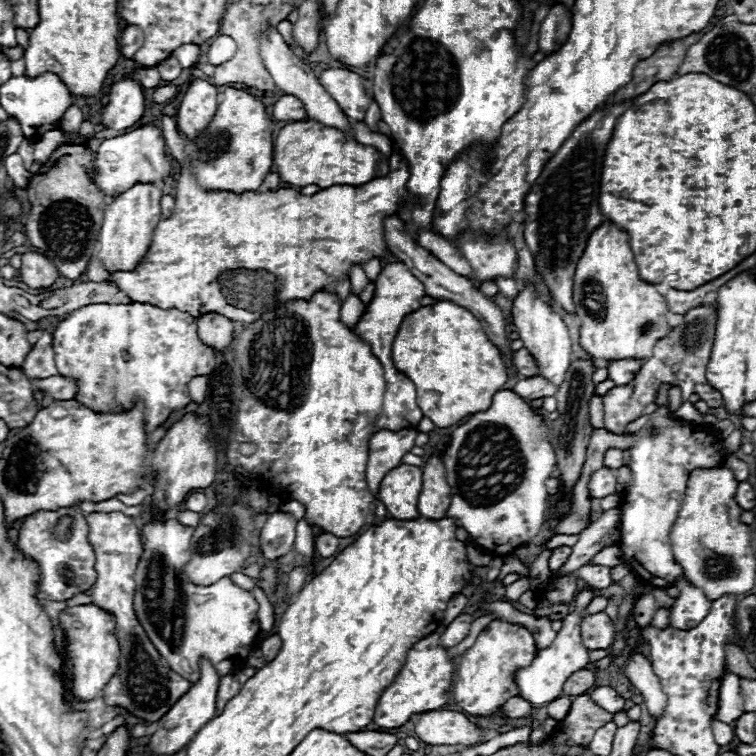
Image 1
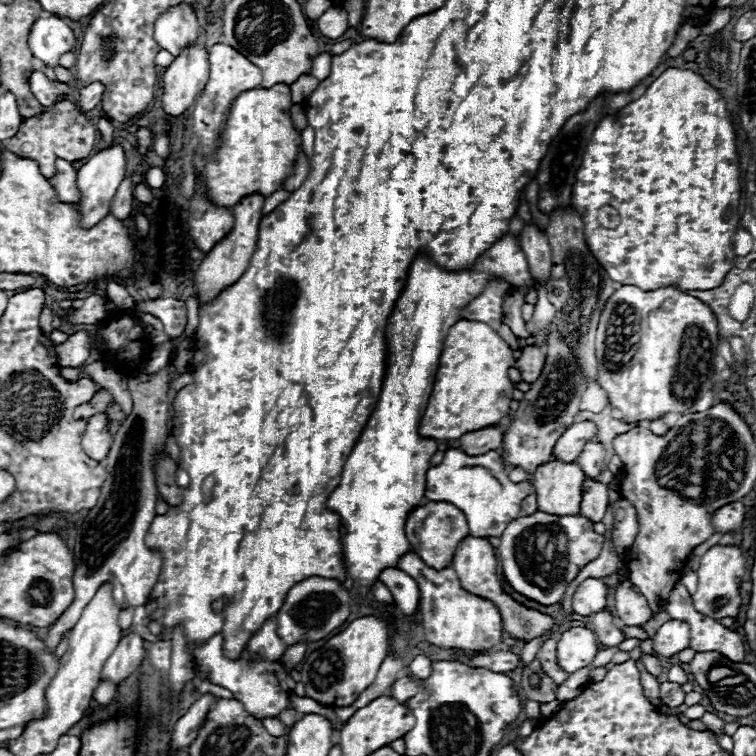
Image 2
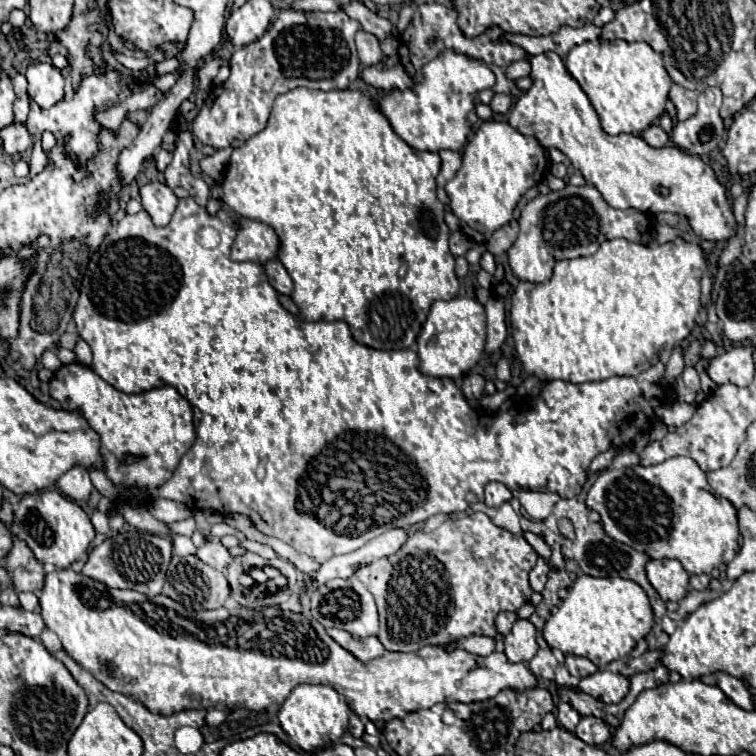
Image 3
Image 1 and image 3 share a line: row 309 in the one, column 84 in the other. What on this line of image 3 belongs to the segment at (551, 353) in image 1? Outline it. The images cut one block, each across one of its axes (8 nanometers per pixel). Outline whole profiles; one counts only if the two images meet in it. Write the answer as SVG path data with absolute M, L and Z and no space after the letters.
M40 490L24 494L14 510L12 534L22 540L42 564L54 564L56 568L68 568L74 560L80 560L94 540L94 528L88 514L70 498L56 490Z

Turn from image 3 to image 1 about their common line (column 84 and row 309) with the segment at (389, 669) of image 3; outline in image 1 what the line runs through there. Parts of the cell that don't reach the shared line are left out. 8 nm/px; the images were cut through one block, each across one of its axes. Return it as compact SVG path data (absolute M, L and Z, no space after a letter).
M602 222L592 232L576 266L574 306L576 316L582 322L580 346L596 360L648 360L652 356L654 344L672 332L672 326L666 320L666 298L656 290L654 284L648 284L640 278L630 248L630 238L612 222Z

